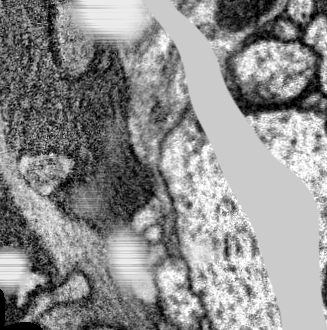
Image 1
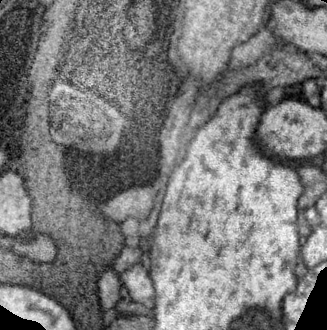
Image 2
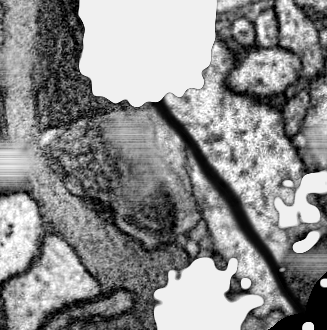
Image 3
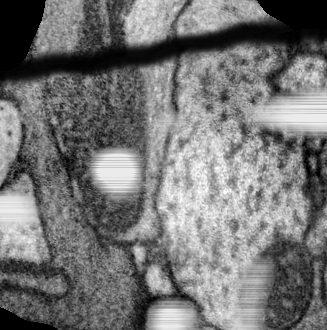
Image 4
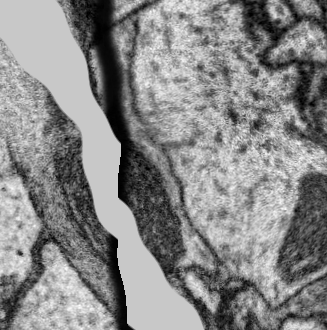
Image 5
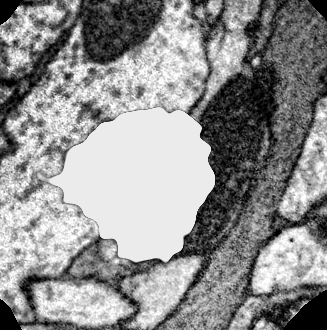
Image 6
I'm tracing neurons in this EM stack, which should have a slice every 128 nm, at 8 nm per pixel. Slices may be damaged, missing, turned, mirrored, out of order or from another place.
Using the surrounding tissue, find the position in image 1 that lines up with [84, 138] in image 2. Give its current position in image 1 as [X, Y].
[65, 187]

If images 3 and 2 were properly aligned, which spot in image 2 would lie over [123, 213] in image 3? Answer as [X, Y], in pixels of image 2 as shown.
[90, 190]

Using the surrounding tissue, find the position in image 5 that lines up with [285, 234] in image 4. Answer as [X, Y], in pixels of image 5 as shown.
[322, 183]

